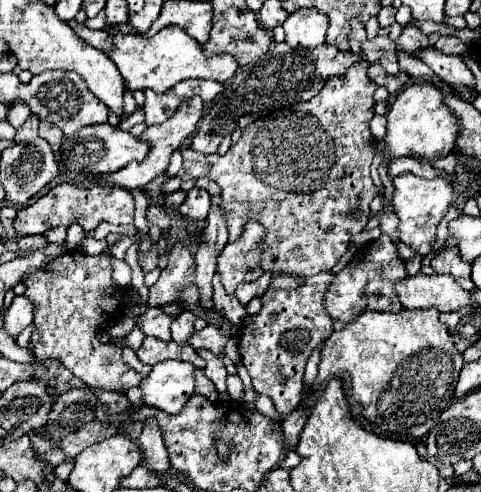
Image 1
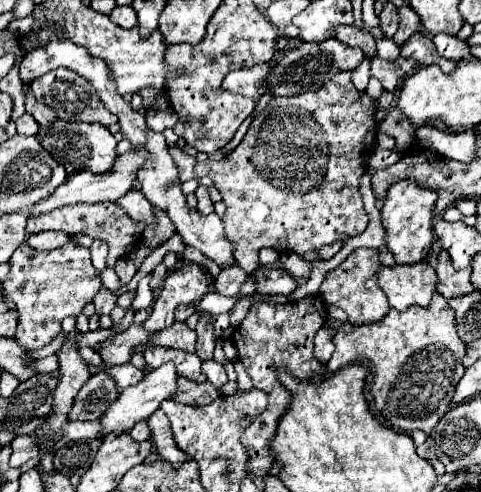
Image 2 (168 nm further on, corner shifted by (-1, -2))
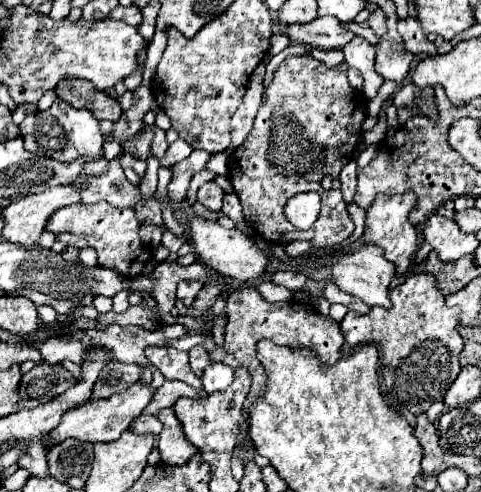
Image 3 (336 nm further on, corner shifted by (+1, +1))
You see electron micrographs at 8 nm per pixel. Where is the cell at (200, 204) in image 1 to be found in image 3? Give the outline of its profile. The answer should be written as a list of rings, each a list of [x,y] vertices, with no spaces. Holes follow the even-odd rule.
[[[206,182],[198,188],[198,202],[202,202],[212,212],[218,212],[222,208],[222,196],[224,196],[224,190],[214,182]]]

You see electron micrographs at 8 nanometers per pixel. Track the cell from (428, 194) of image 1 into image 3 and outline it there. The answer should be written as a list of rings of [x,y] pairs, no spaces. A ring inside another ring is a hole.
[[[406,190],[404,194],[376,196],[372,206],[366,210],[366,232],[364,232],[366,244],[384,248],[384,258],[396,266],[398,274],[404,274],[408,270],[410,260],[418,250],[418,230],[408,218],[414,208],[416,208],[416,194],[412,190]]]

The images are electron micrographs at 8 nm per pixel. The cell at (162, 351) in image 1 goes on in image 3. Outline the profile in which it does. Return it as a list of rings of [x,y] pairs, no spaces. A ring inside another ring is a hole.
[[[148,346],[146,348],[148,362],[162,372],[166,380],[182,380],[194,388],[202,388],[202,380],[192,372],[188,362],[188,352],[176,350],[172,346]]]

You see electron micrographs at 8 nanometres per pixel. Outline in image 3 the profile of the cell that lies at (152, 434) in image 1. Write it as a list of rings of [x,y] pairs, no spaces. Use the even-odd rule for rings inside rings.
[[[172,408],[160,410],[158,420],[164,424],[160,436],[158,436],[158,450],[162,456],[162,462],[166,464],[186,464],[192,454],[196,454],[196,448],[184,440],[184,432],[180,432],[180,422],[176,420]]]

